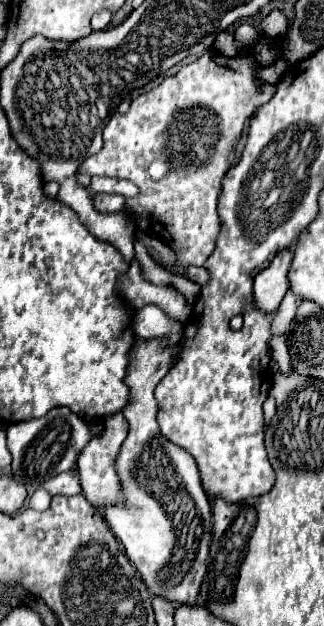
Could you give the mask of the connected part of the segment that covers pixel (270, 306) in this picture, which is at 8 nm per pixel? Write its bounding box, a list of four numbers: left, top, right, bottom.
[253,250,293,312]

